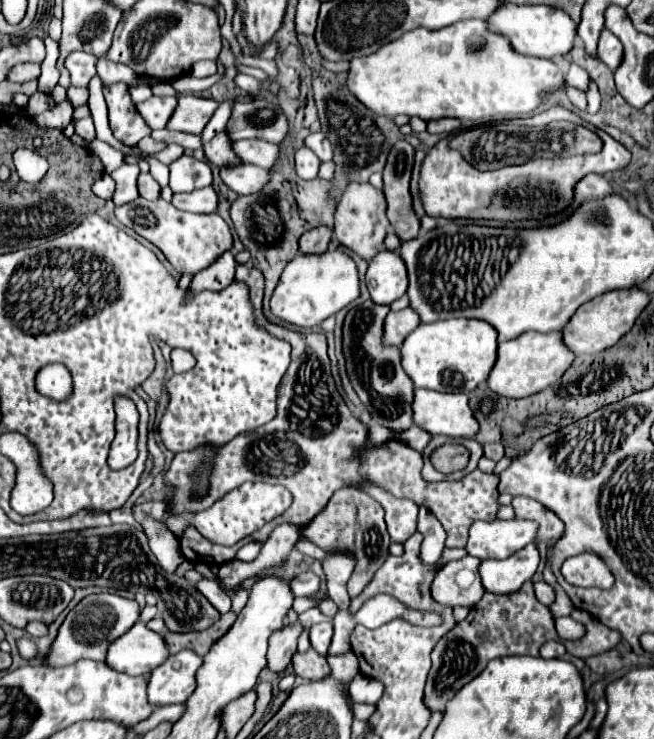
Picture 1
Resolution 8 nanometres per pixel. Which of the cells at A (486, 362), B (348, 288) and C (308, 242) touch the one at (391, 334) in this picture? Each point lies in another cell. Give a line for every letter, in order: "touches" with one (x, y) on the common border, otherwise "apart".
A: touches (408, 335)
B: apart
C: apart

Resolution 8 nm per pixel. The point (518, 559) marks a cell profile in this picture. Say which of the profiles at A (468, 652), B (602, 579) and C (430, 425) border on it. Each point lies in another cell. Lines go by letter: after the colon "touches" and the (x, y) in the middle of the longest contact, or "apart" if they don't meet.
A: touches (509, 592)
B: apart
C: apart

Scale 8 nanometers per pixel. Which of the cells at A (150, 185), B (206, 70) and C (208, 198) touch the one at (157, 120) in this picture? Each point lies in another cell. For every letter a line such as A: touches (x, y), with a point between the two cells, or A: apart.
A: apart
B: apart
C: apart

